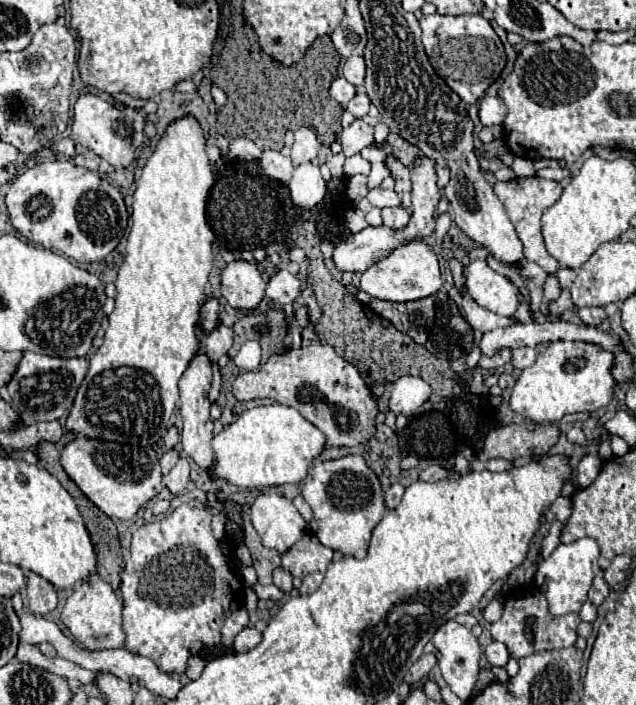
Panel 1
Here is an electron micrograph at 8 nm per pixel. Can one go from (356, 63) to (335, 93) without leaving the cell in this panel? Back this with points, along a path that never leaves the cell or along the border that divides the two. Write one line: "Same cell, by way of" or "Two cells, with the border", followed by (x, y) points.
Two cells, with the border (340, 74), (343, 75), (350, 83), (352, 83), (352, 85), (355, 85), (359, 90)

